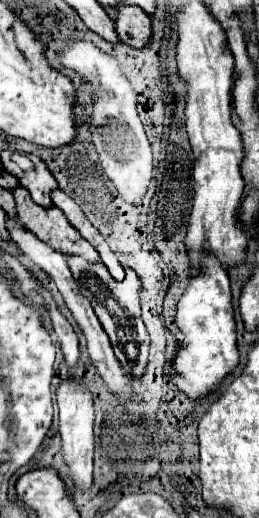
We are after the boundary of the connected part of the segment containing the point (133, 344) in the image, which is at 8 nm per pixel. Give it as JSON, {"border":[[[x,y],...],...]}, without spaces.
{"border":[[[69,258],[69,268],[73,272],[73,278],[79,284],[79,290],[89,298],[103,330],[107,332],[113,352],[117,360],[121,362],[121,368],[127,376],[141,380],[147,368],[149,358],[149,334],[141,322],[141,308],[139,308],[139,278],[131,268],[125,268],[125,278],[121,282],[113,280],[109,270],[99,262],[83,262],[83,258]]]}

